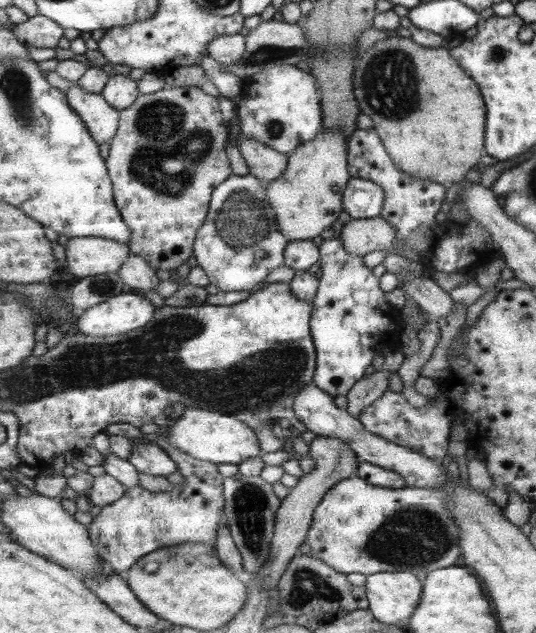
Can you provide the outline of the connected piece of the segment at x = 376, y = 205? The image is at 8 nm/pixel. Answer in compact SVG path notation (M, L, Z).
M351 179L343 194L343 207L352 219L371 219L382 214L386 192L368 179Z

